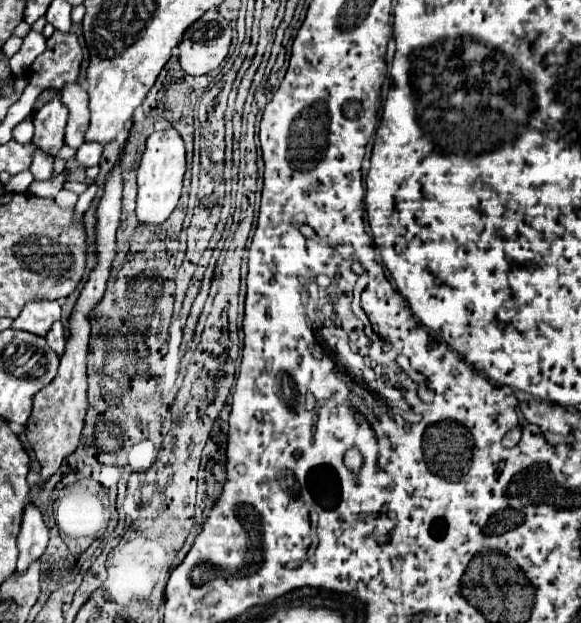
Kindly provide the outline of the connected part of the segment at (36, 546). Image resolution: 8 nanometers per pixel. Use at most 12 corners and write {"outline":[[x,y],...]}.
{"outline":[[35,505],[23,513],[17,575],[37,561],[49,529]]}

